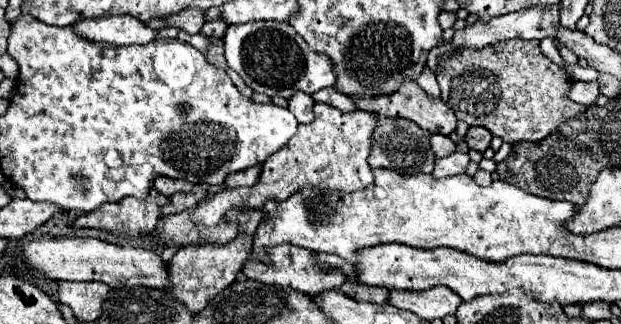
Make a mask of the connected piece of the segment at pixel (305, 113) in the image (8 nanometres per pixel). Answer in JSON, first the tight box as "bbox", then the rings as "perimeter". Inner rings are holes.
{"bbox":[288,93,314,123],"perimeter":[[[294,93],[288,99],[288,109],[294,113],[294,117],[298,119],[298,123],[312,123],[314,121],[312,107],[314,107],[314,101],[306,93]]]}

